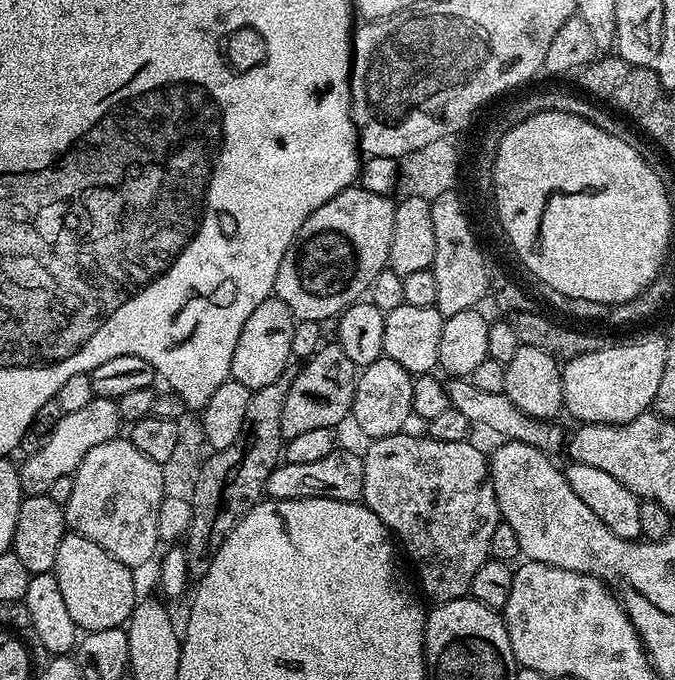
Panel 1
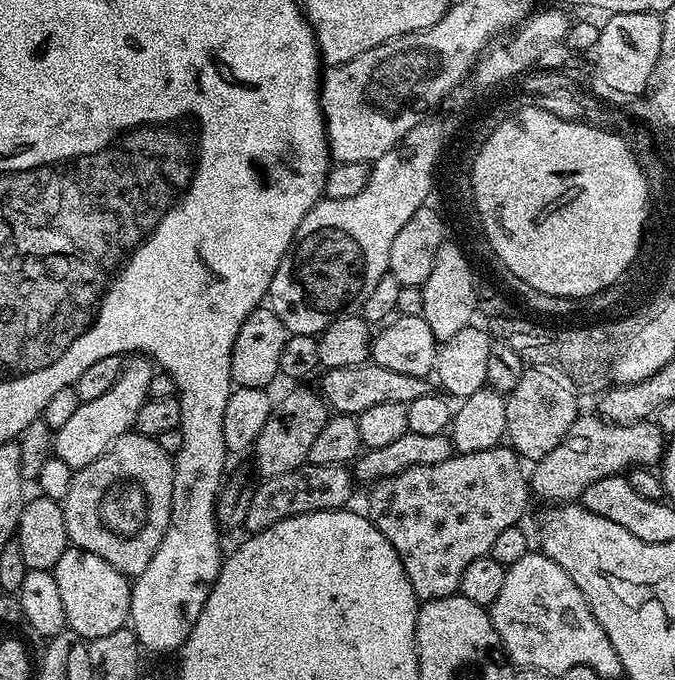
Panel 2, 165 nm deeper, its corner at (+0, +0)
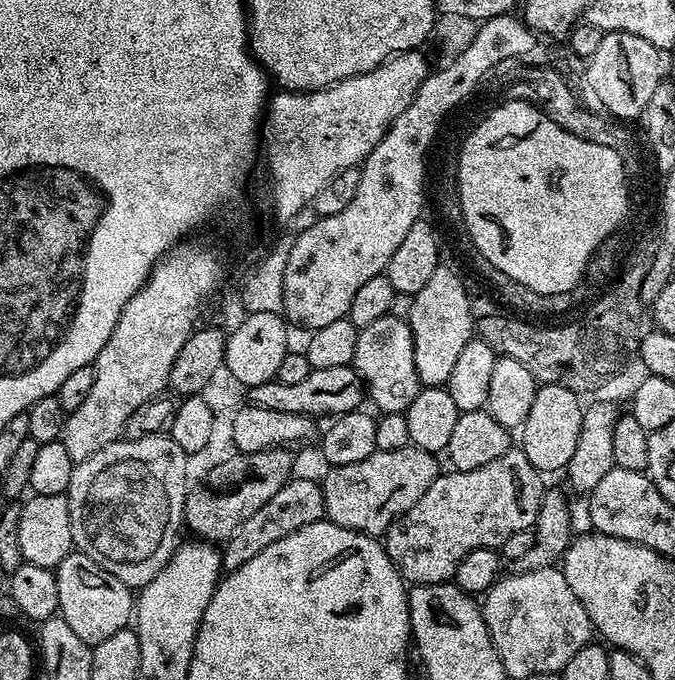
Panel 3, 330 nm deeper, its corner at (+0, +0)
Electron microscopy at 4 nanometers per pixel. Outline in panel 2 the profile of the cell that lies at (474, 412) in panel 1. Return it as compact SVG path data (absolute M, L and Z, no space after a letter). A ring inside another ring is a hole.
M371 362L358 366L338 366L327 369L320 380L318 391L333 413L346 416L359 416L361 412L370 410L370 406L382 406L382 402L398 402L408 405L414 398L429 395L428 380L422 376L398 374L398 370L386 370L386 366L378 366Z

